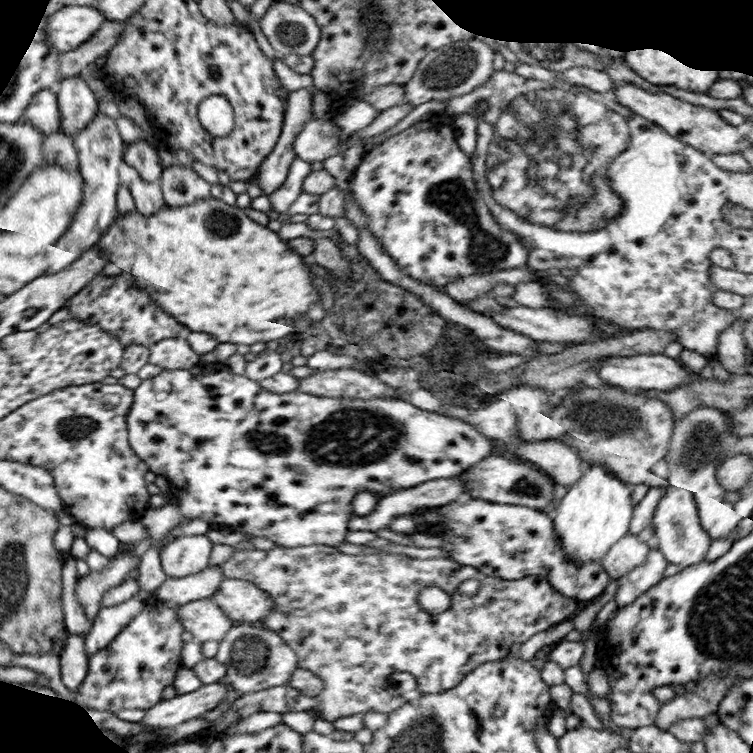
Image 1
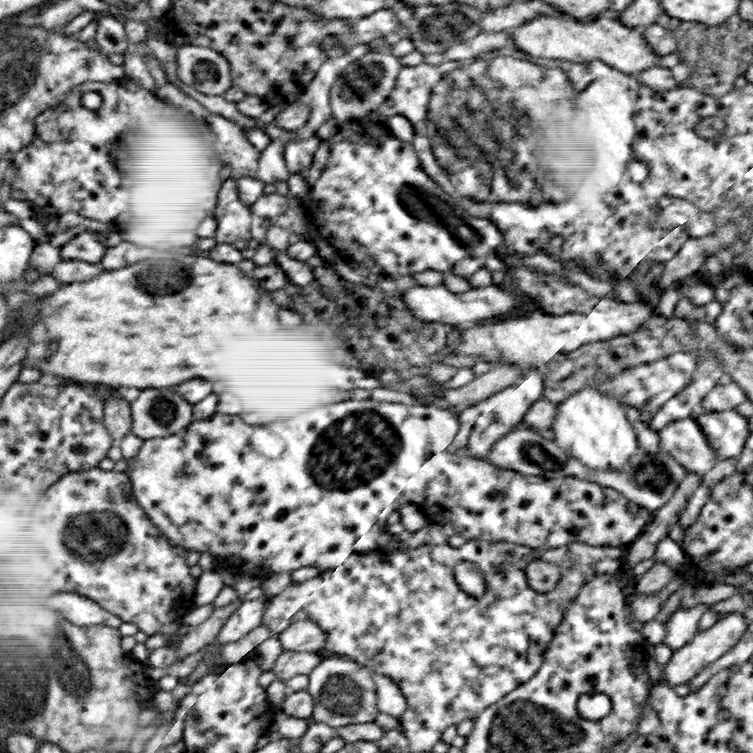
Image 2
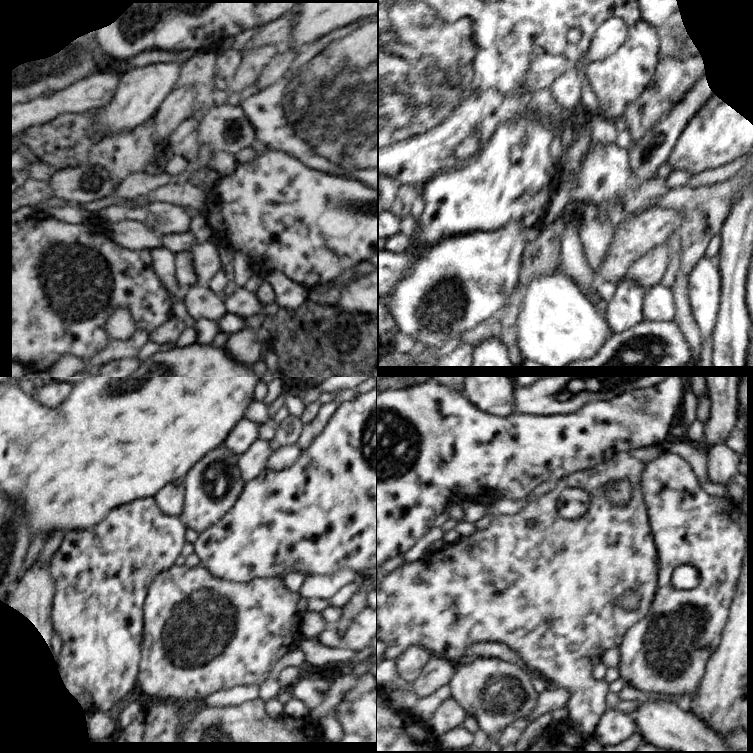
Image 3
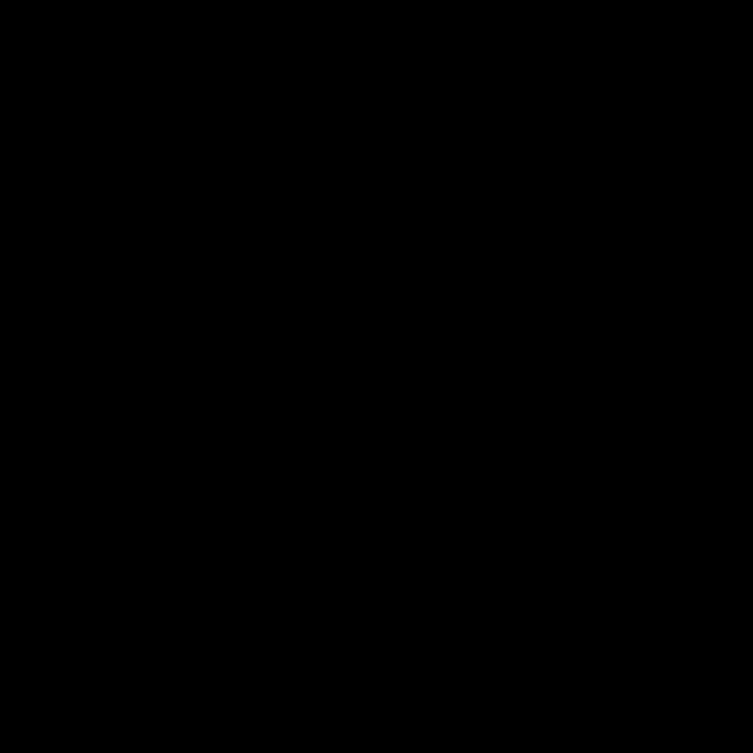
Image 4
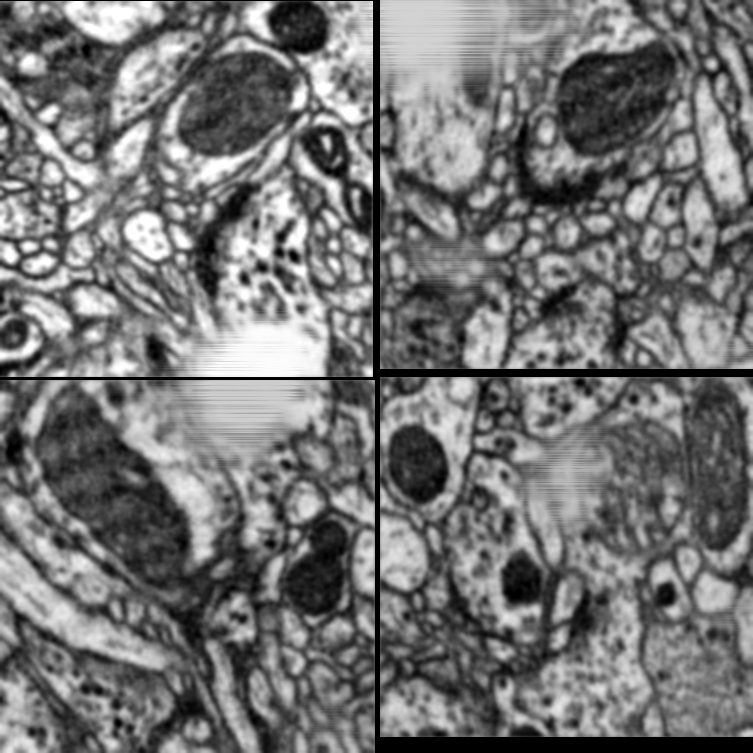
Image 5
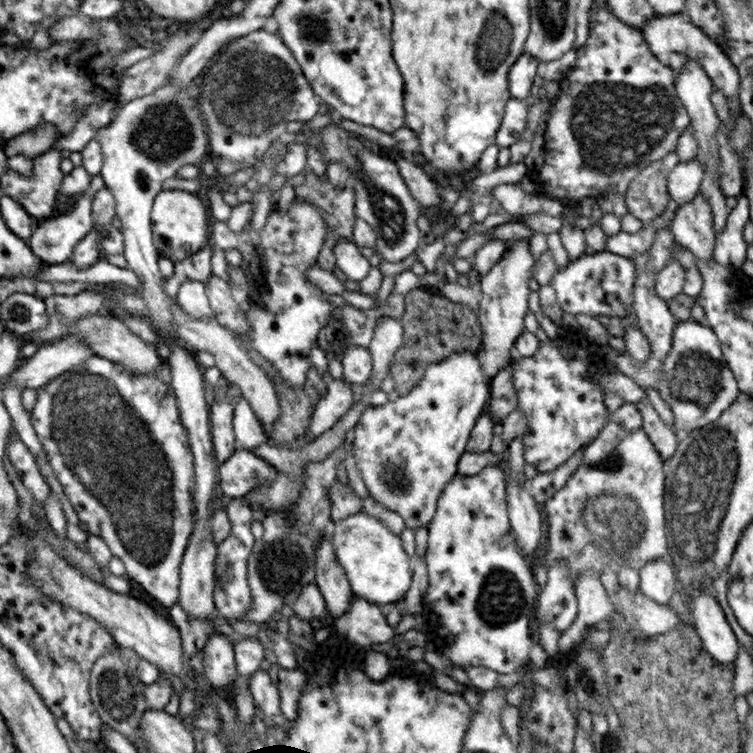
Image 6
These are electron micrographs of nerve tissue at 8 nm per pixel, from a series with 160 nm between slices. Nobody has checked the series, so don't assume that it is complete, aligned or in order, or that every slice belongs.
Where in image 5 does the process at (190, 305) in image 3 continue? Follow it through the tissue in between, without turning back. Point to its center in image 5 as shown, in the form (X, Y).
(503, 239)

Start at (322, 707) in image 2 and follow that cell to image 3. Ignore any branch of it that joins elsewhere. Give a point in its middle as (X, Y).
(496, 692)

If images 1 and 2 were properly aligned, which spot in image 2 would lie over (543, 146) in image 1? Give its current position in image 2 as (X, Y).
(490, 123)

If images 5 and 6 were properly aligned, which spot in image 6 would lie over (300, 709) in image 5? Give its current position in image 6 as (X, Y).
(269, 703)

